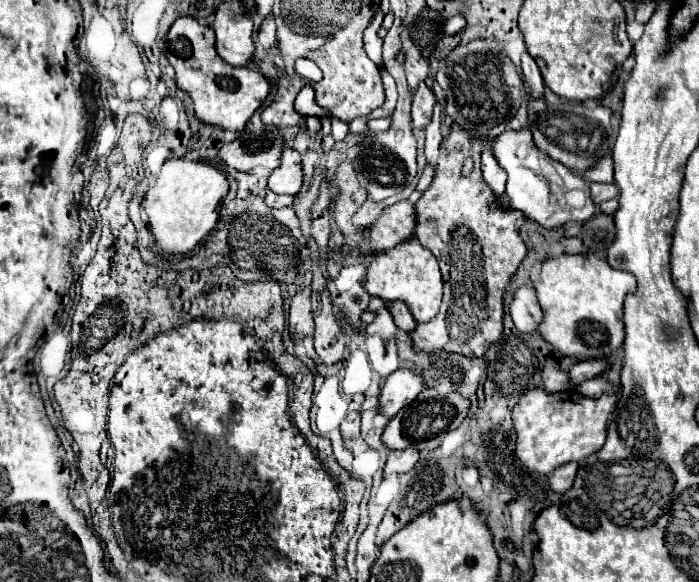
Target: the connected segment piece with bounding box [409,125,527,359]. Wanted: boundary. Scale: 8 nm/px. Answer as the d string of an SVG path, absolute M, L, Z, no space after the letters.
M453 125L449 137L441 143L435 179L429 185L429 189L421 195L421 199L415 203L415 237L437 257L445 283L445 303L439 315L429 323L417 323L417 327L409 333L409 341L415 351L433 353L441 349L451 349L467 359L481 359L489 351L489 347L503 335L503 293L509 283L509 277L515 273L515 269L527 253L527 247L521 241L517 229L517 219L523 213L503 207L497 195L493 195L481 179L479 167L481 145L475 143L475 135L471 135L469 131L461 131L457 125Z

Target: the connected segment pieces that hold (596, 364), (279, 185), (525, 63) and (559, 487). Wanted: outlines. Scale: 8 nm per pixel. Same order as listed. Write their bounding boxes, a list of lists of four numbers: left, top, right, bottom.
[[567,359,607,385],[267,149,301,195],[521,53,543,97],[549,463,577,493]]

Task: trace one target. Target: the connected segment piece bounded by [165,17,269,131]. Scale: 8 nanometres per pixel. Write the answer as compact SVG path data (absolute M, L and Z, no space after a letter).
M179 17L171 25L165 49L165 57L175 69L177 87L191 97L195 115L207 125L241 131L255 113L255 109L259 109L259 105L269 95L269 81L257 69L231 67L219 59L215 51L213 29L199 25L195 17Z

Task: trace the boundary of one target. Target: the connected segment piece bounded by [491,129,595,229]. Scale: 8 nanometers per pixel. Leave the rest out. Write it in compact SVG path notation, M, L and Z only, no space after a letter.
M529 129L501 133L493 139L491 151L507 173L507 195L513 201L513 207L523 211L525 217L541 223L547 229L555 229L567 221L587 221L593 217L595 203L589 197L589 185L571 169L541 153L535 147Z

